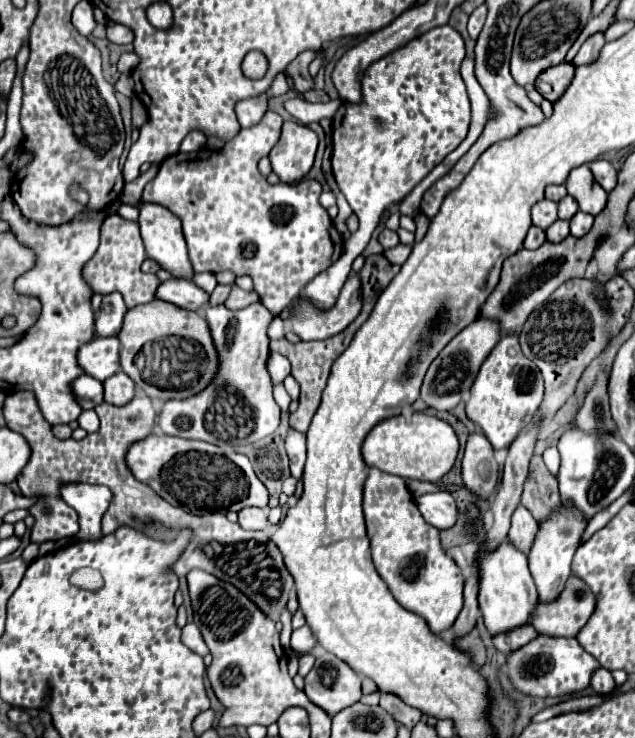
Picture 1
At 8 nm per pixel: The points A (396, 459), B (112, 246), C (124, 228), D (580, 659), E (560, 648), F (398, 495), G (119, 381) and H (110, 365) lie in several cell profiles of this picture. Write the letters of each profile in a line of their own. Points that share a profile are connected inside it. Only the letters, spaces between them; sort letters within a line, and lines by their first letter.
A
B C
D E
F
G
H

